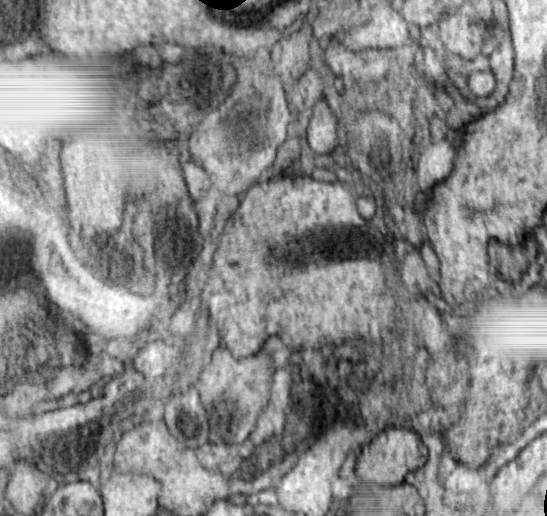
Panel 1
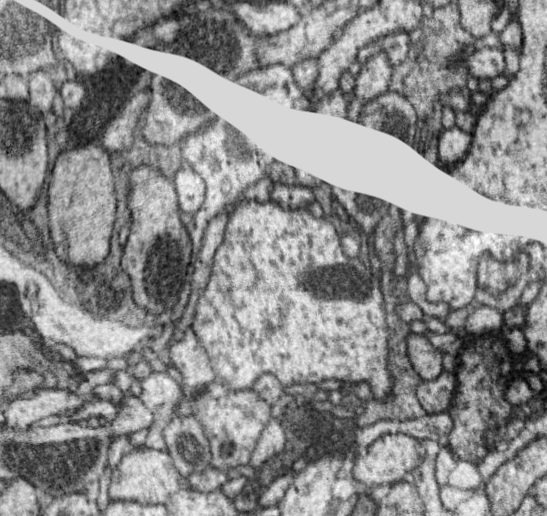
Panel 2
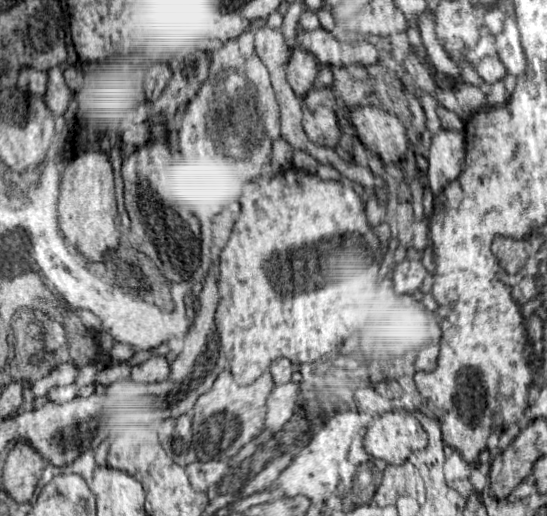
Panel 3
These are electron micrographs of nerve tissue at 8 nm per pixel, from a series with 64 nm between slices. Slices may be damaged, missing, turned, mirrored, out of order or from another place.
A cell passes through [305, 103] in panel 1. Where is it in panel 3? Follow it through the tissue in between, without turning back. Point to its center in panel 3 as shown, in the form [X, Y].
[303, 68]

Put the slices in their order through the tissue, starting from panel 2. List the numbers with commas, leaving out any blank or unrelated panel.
2, 1, 3

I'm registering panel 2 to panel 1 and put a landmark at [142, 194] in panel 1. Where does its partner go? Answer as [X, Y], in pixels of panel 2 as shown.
[130, 214]

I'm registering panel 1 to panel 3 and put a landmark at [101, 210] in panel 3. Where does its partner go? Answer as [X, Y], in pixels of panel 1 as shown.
[107, 197]

